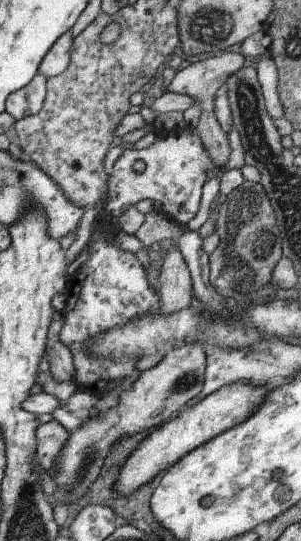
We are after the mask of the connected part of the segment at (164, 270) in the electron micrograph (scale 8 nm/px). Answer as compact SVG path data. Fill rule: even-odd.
M177 244L170 247L158 270L157 279L164 285L158 299L159 309L171 313L190 306L192 302L192 281L186 263L177 251Z

